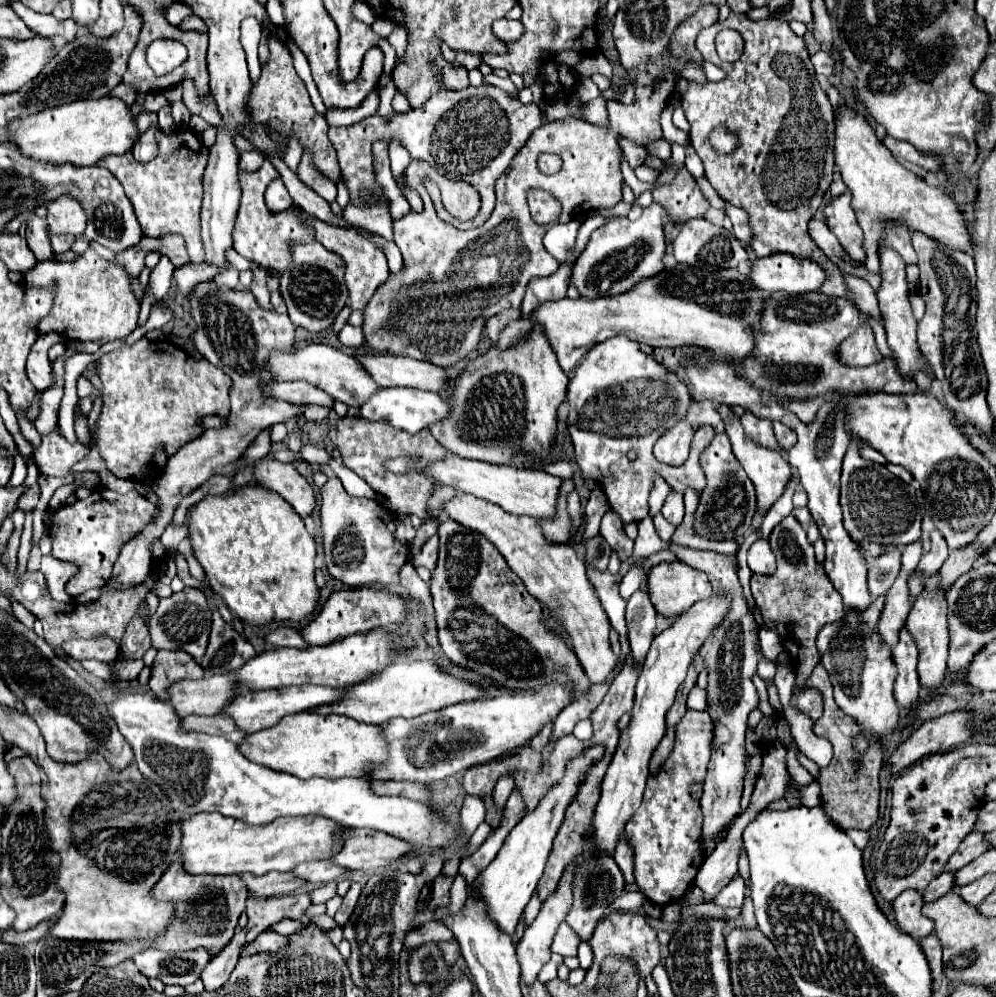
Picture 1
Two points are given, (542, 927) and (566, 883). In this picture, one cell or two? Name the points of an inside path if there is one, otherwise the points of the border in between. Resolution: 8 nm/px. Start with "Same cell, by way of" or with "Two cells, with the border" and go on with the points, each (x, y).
Same cell, by way of (557, 905)

